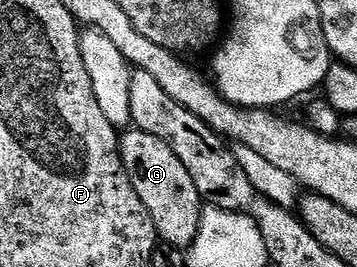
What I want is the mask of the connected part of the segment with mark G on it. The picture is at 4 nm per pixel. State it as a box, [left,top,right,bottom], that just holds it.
[120,129,202,249]

